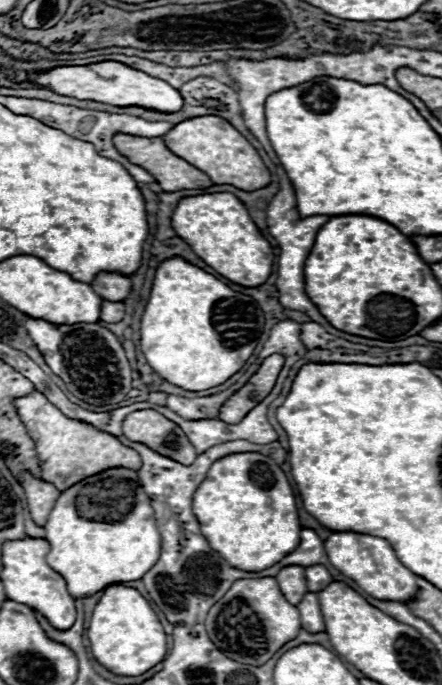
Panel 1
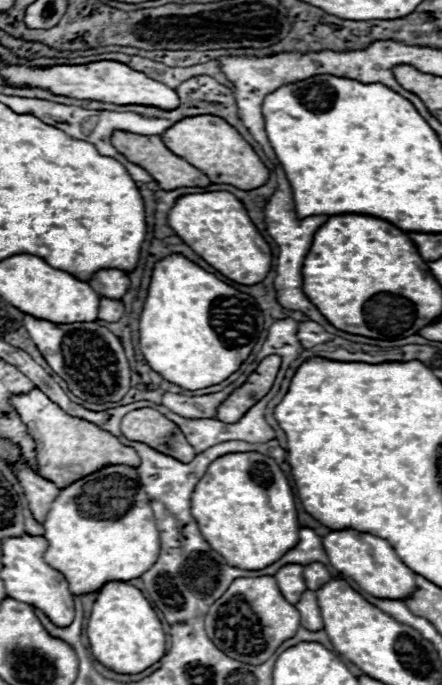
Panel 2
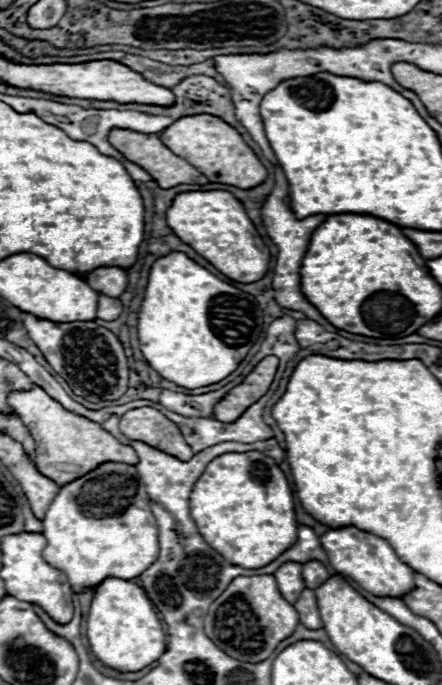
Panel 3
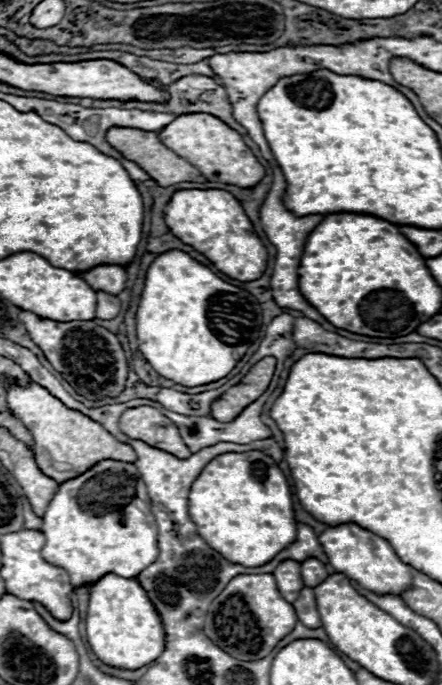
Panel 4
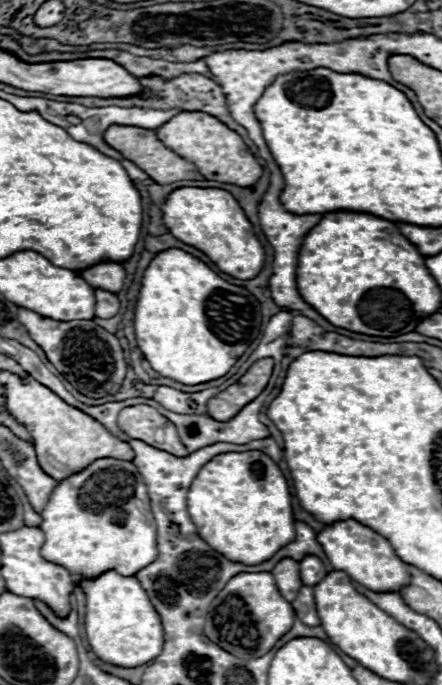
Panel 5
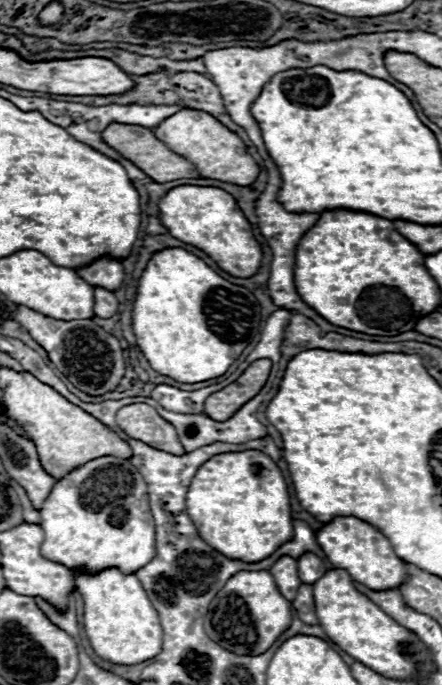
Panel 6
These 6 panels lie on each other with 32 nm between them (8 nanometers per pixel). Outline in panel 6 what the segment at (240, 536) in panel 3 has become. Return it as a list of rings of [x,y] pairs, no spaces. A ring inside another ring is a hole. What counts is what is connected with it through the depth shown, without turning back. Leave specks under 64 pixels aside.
[[[258,450],[226,452],[204,462],[188,488],[186,510],[204,542],[248,564],[268,558],[294,536],[288,484],[276,462]]]

